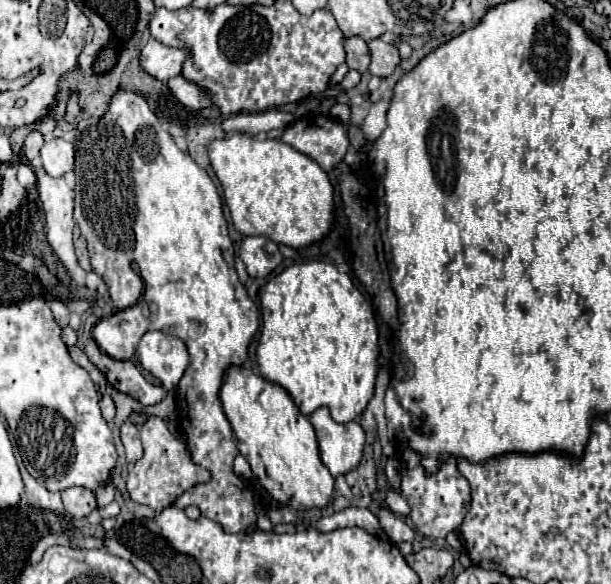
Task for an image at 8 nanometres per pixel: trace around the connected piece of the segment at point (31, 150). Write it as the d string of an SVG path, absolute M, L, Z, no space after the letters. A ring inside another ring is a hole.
M32 130L32 132L26 136L26 140L24 140L24 154L26 154L26 158L28 158L28 160L34 160L34 158L38 156L42 144L44 144L44 136L42 136L38 130Z

